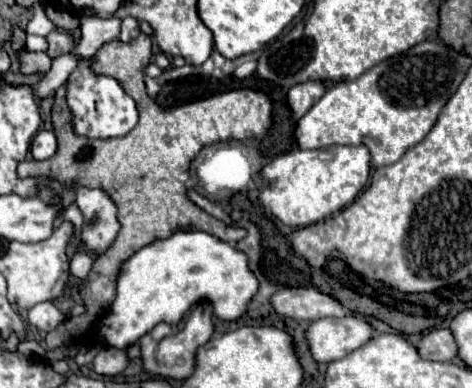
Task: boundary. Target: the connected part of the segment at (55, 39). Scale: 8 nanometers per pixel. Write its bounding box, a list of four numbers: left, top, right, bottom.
[47,30,75,58]

